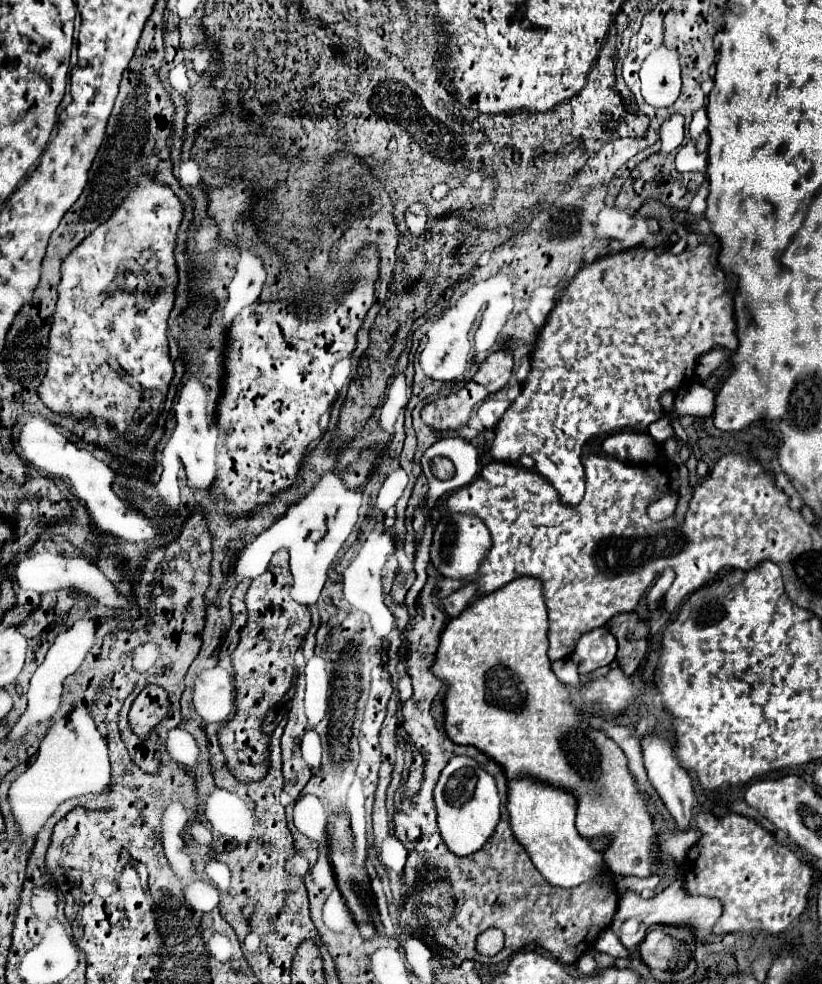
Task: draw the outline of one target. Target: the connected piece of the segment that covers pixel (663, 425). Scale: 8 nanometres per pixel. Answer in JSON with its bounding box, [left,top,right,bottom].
[648,417,674,445]

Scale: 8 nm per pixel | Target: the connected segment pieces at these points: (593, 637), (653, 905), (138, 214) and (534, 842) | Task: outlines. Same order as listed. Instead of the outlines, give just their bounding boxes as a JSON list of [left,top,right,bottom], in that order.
[[572,627,616,673],[612,877,722,949],[38,175,182,435],[508,779,606,887]]

